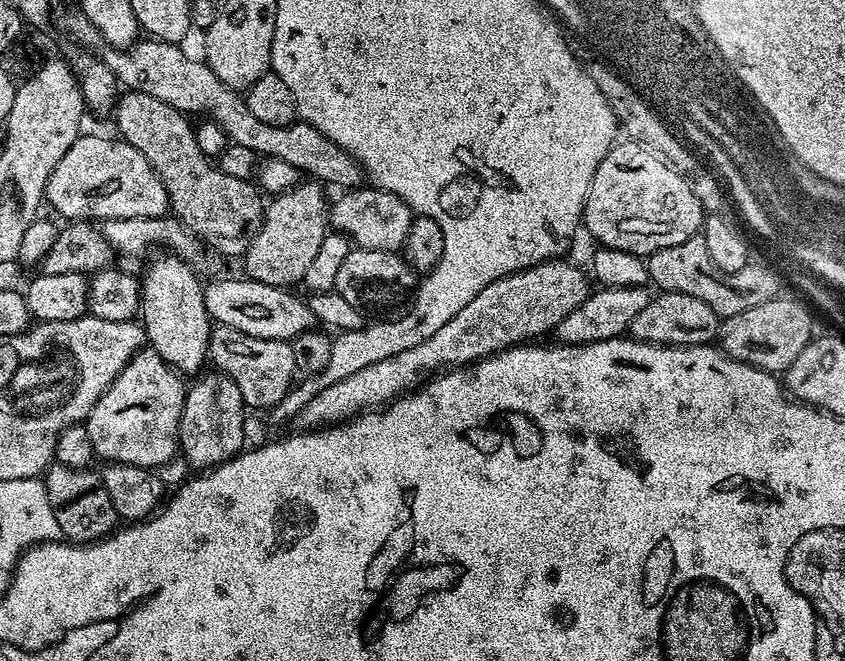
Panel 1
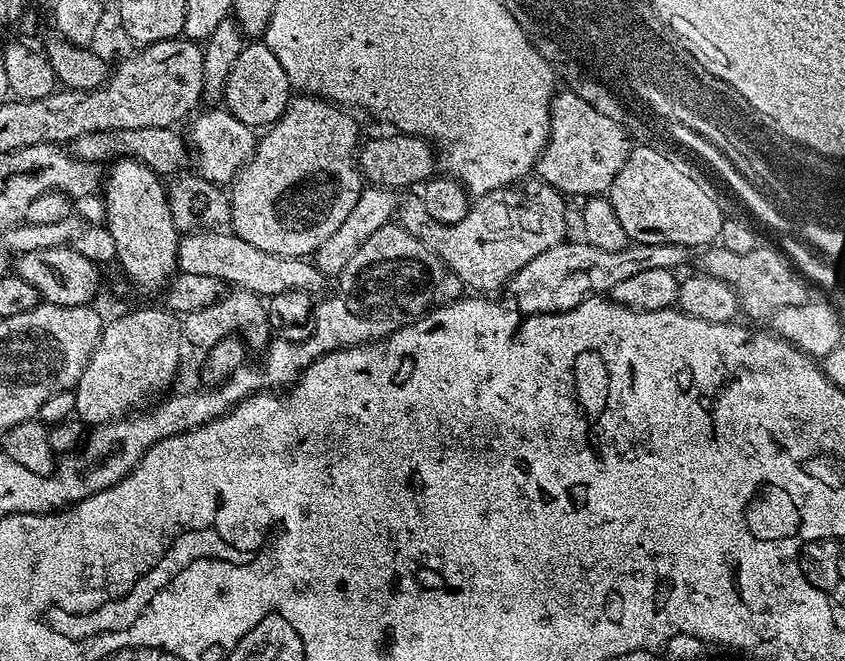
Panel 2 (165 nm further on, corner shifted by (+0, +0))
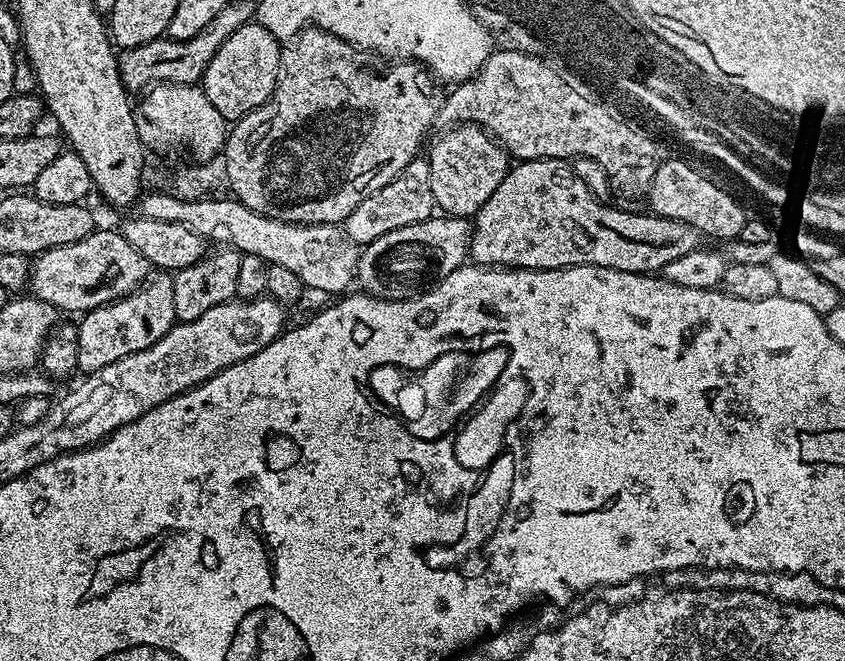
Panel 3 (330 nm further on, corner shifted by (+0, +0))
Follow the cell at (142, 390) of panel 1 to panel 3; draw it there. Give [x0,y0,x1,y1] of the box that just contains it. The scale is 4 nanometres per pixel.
[78,270,177,373]

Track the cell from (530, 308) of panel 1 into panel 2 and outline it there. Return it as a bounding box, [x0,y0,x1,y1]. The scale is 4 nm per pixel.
[507,242,694,314]

